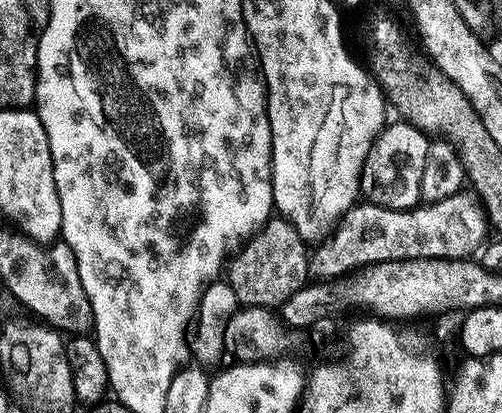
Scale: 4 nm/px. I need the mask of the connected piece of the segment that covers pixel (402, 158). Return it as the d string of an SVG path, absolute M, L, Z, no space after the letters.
M407 121L389 122L372 141L372 148L362 165L360 192L367 202L405 211L421 202L422 173L426 166L430 139L425 132Z

